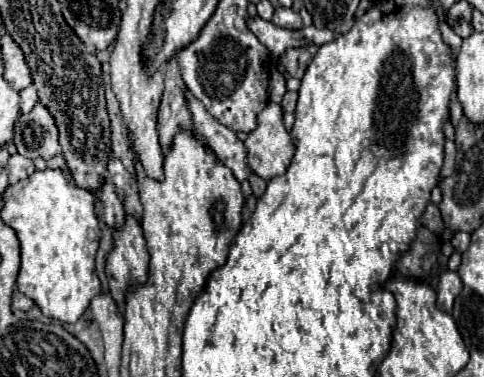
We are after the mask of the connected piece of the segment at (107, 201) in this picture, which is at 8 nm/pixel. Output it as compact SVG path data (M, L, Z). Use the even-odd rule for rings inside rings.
M105 182L99 190L99 202L103 204L103 212L101 212L101 218L105 220L105 224L109 228L115 228L115 230L121 230L123 228L123 222L125 222L125 210L123 210L123 204L121 200L117 198L115 194L115 186L111 182Z

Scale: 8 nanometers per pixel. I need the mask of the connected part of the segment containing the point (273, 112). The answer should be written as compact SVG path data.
M269 102L259 114L257 128L245 140L247 164L253 174L263 180L281 176L293 158L293 138L283 126L283 112L279 104Z

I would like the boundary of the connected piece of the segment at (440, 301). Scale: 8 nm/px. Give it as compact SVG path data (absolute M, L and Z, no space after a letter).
M445 272L439 280L439 288L437 288L437 306L443 312L451 312L453 308L453 300L455 296L461 292L463 282L459 278L457 272Z

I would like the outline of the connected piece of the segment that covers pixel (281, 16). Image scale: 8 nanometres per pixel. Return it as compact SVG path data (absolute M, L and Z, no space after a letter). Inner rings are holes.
M277 8L271 22L275 26L287 28L287 30L299 30L299 28L303 28L303 22L301 22L299 14L293 8Z

